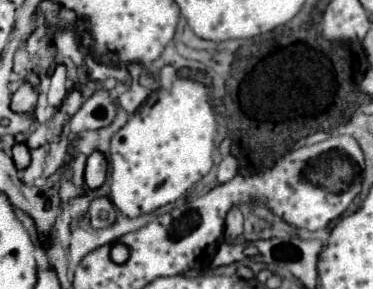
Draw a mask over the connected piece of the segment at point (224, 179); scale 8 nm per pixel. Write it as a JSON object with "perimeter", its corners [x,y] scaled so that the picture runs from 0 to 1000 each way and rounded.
{"perimeter":[[[606,536],[584,571],[584,633],[611,633],[617,619],[633,612],[633,592],[638,592],[638,550],[622,536]]]}

